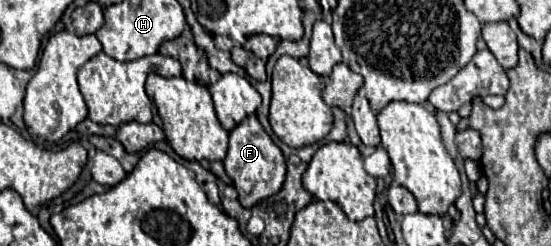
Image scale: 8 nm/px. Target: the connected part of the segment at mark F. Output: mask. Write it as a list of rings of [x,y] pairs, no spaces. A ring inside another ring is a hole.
[[[257,115],[245,117],[229,133],[229,151],[227,151],[227,157],[223,159],[223,165],[233,185],[239,191],[239,203],[247,209],[259,203],[259,199],[267,199],[275,195],[285,181],[285,157],[261,127],[261,123],[257,121]]]

